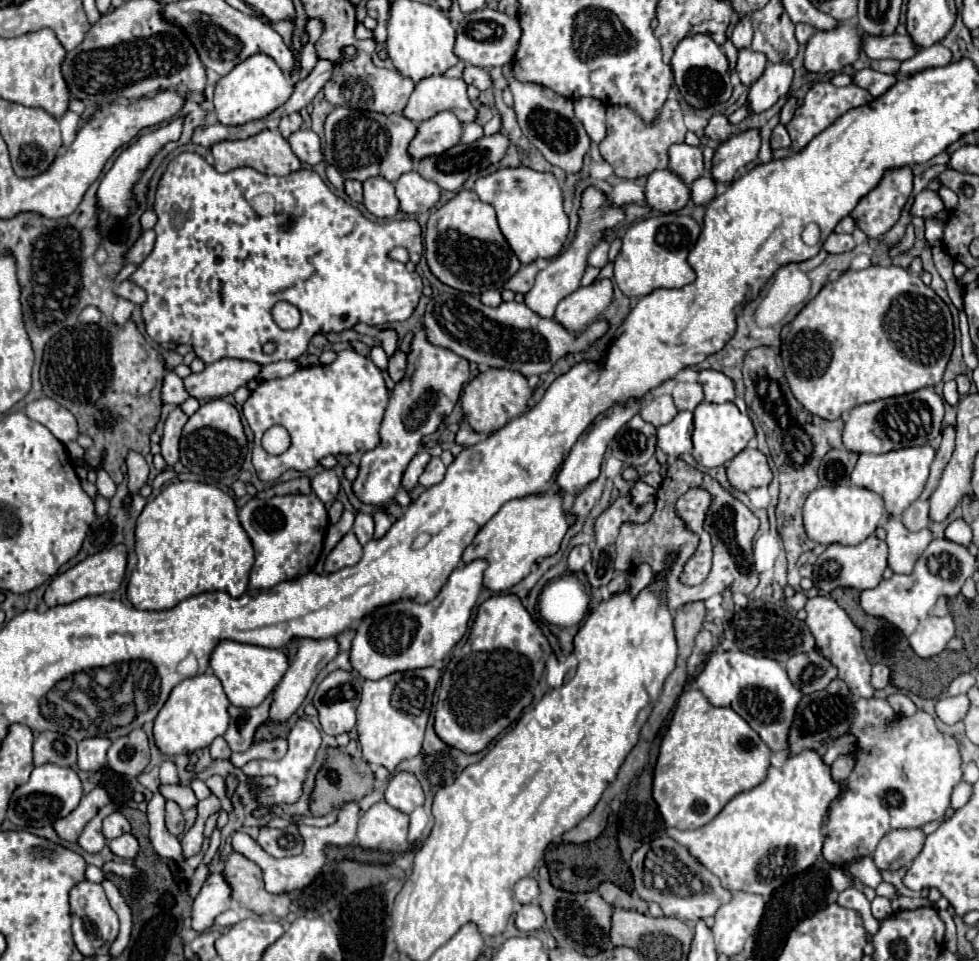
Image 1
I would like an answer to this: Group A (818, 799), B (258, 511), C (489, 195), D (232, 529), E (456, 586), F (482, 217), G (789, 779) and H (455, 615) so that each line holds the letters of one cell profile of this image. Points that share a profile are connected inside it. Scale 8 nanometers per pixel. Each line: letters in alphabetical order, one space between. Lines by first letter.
A G
B
C
D
E H
F

